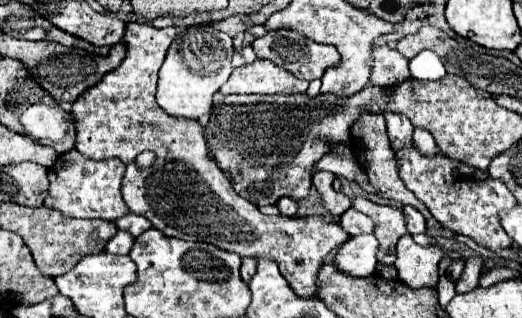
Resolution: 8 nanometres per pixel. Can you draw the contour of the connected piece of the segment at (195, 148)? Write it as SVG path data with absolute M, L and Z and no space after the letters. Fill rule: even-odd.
M128 23L126 25L126 57L120 67L106 73L90 91L82 93L72 103L72 119L76 127L76 149L90 157L90 159L106 159L106 157L118 157L126 165L126 175L122 183L122 195L126 205L132 213L142 215L152 221L152 225L162 231L166 237L174 239L194 239L204 241L210 245L216 245L218 249L238 253L240 257L256 257L256 259L270 259L276 261L280 267L280 273L290 283L294 293L300 297L312 297L316 293L316 277L318 269L324 263L324 257L342 243L348 241L348 233L338 225L324 221L322 217L268 217L258 211L256 205L242 199L238 193L234 193L230 179L218 169L218 165L210 159L204 129L198 121L186 121L170 117L168 113L162 113L160 105L156 103L156 81L158 81L158 69L166 57L166 51L176 37L176 31L172 27L168 29L156 29L148 23ZM142 151L152 151L156 155L156 161L152 167L140 169L136 165L136 157Z

